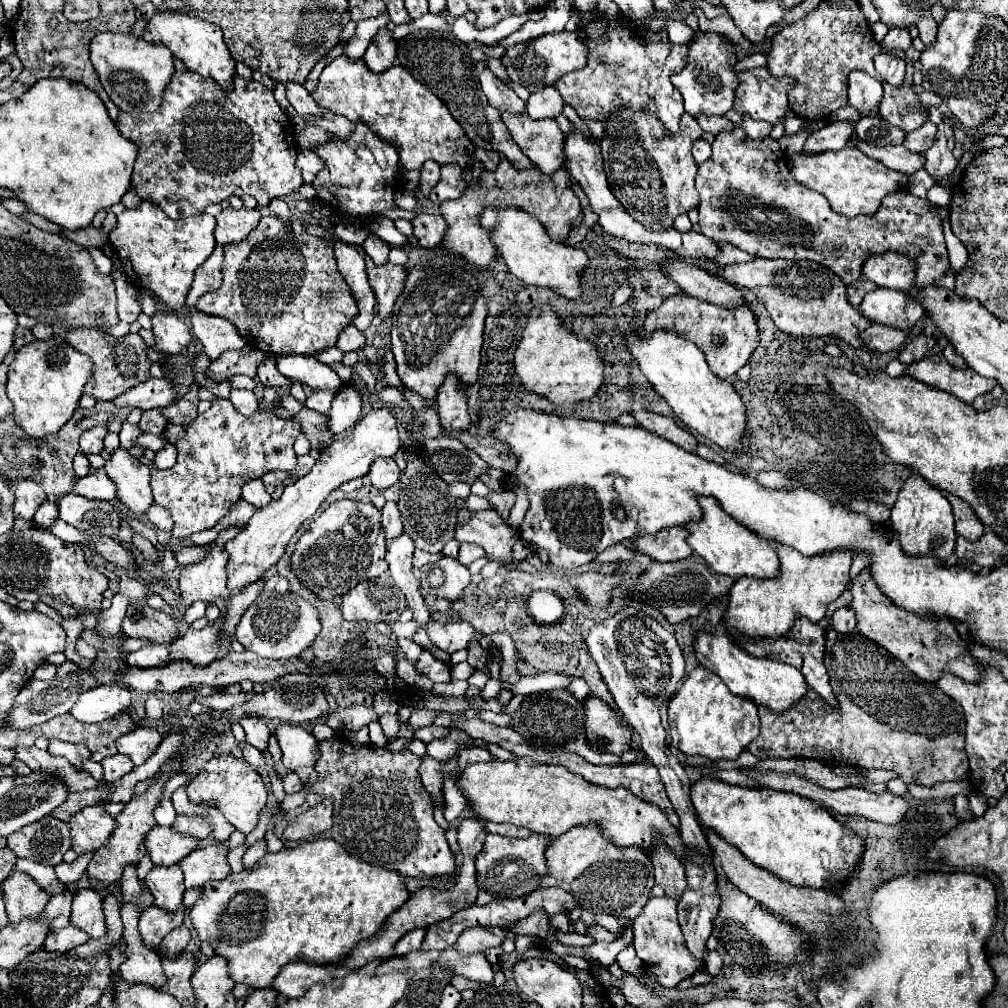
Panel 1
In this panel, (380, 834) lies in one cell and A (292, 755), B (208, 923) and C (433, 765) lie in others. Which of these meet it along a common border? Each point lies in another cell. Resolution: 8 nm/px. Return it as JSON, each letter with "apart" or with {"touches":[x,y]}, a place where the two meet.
{"A":{"touches":[319,754]},"B":{"touches":[361,858]},"C":{"touches":[421,781]}}

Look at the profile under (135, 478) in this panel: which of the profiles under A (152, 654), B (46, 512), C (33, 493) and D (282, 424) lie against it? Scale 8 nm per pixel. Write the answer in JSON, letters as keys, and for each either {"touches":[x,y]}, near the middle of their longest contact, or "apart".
{"A":"apart","B":"apart","C":"apart","D":{"touches":[150,486]}}

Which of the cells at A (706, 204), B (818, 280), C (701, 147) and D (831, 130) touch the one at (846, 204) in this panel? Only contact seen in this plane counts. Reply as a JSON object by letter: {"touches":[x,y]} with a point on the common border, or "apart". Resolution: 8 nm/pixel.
{"A":{"touches":[829,201]},"B":"apart","C":"apart","D":{"touches":[827,150]}}

